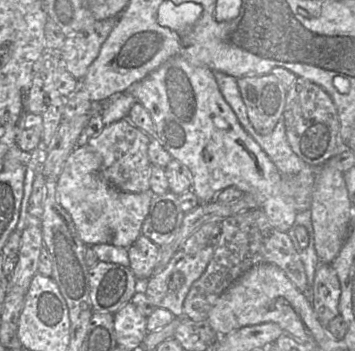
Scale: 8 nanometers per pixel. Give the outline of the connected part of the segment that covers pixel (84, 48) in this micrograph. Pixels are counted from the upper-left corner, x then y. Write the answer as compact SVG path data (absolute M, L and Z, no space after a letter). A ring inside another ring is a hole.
M117 17L95 21L89 28L67 36L59 54L67 71L77 80L86 75L116 22Z

